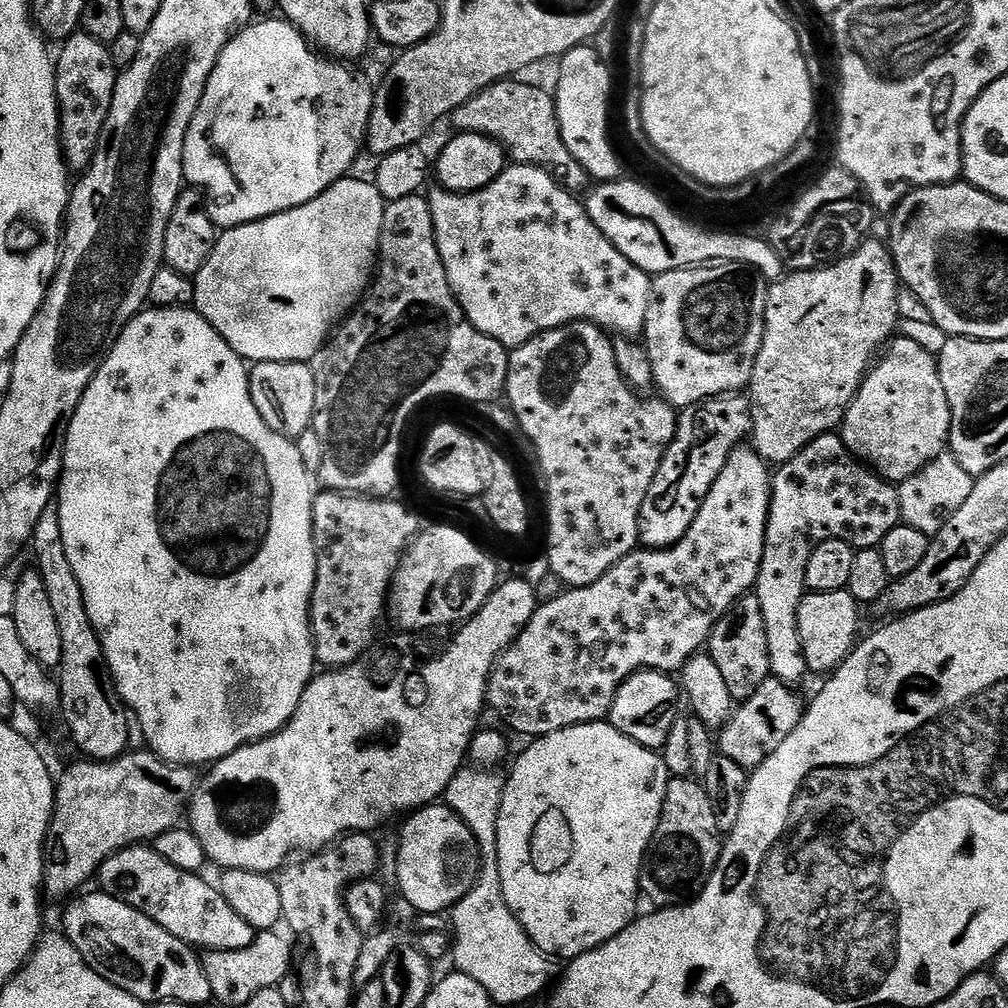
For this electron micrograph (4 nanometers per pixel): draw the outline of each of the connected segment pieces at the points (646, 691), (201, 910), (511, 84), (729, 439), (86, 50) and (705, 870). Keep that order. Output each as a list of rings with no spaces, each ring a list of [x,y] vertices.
[[[635,672],[616,692],[607,719],[626,738],[638,742],[643,748],[663,749],[666,738],[670,738],[670,726],[678,718],[676,703],[682,700],[677,681],[666,672]]]
[[[152,846],[122,849],[111,856],[98,873],[99,887],[107,895],[146,914],[146,918],[158,922],[158,926],[174,934],[174,938],[183,944],[192,945],[193,949],[225,952],[250,946],[258,934],[256,929],[232,909],[226,898],[222,898],[215,883],[207,884],[202,877],[168,864],[166,858],[162,858],[162,854],[158,854]]]
[[[509,78],[482,89],[452,113],[451,123],[456,123],[461,133],[473,132],[496,140],[515,163],[535,164],[538,168],[551,170],[569,189],[577,190],[589,183],[588,173],[582,170],[570,150],[566,150],[566,142],[562,142],[553,93],[518,81]]]
[[[729,394],[714,396],[704,400],[701,404],[694,404],[691,408],[683,409],[676,422],[676,438],[666,450],[662,462],[658,466],[658,474],[650,486],[650,494],[646,494],[646,502],[642,502],[640,511],[640,544],[645,549],[671,548],[684,535],[694,522],[706,494],[710,494],[710,486],[722,474],[722,466],[730,458],[734,449],[741,447],[740,440],[752,431],[752,401],[744,394]]]
[[[84,31],[75,34],[63,41],[60,57],[55,57],[56,65],[56,97],[60,107],[60,146],[64,149],[64,163],[73,173],[83,173],[92,164],[96,153],[96,143],[100,140],[100,131],[104,129],[106,118],[110,114],[110,106],[114,98],[114,86],[118,69],[112,60],[111,47],[94,38],[90,38]]]
[[[696,778],[669,779],[660,821],[654,830],[648,852],[644,855],[644,865],[640,868],[640,891],[643,899],[648,899],[652,906],[660,910],[691,904],[700,897],[702,890],[710,882],[716,864],[720,861],[721,847],[722,834],[718,830],[718,822],[714,818],[710,797],[707,796],[703,783]]]

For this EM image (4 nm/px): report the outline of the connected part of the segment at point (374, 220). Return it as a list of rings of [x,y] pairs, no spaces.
[[[345,178],[339,180],[337,184],[332,184],[318,198],[306,202],[289,212],[274,214],[265,220],[256,220],[252,224],[243,224],[237,228],[229,228],[221,231],[216,237],[216,245],[206,258],[206,266],[194,279],[196,281],[196,302],[195,311],[218,330],[218,334],[227,342],[245,362],[298,362],[299,364],[310,362],[320,353],[320,349],[328,343],[333,335],[334,329],[359,305],[364,299],[378,267],[378,257],[380,255],[380,235],[382,234],[382,218],[386,201],[382,194],[378,194],[375,183],[368,180],[352,180]]]

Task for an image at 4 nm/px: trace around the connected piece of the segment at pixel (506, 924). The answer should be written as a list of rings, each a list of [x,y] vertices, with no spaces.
[[[468,766],[460,771],[450,782],[446,793],[446,804],[460,816],[462,822],[469,827],[478,846],[482,863],[480,866],[480,877],[476,880],[475,886],[456,903],[450,912],[452,917],[452,928],[456,931],[456,936],[460,940],[468,940],[468,966],[466,973],[475,982],[480,982],[485,987],[493,1001],[500,1004],[524,1004],[527,1000],[532,1000],[548,983],[551,985],[553,961],[538,947],[526,934],[526,930],[518,922],[518,918],[510,910],[506,898],[502,894],[500,885],[500,871],[496,863],[498,862],[498,810],[502,806],[502,794],[504,793],[503,775],[499,776],[496,770],[477,770]]]

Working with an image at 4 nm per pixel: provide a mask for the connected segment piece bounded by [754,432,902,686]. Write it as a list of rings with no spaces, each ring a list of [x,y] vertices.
[[[827,432],[814,438],[790,462],[779,465],[772,476],[772,501],[768,511],[768,525],[764,539],[764,557],[758,570],[754,595],[762,606],[762,622],[766,622],[766,647],[770,650],[770,670],[775,679],[795,686],[809,675],[806,658],[802,654],[802,634],[798,634],[798,606],[806,594],[806,562],[810,554],[822,542],[841,540],[857,550],[874,548],[901,523],[900,494],[895,483],[877,476],[871,467],[865,466],[844,445],[843,435]]]

